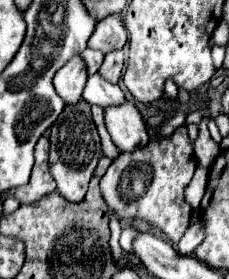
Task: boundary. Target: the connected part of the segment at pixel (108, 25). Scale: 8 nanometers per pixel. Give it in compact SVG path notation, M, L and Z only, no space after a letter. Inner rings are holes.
M107 16L97 24L97 28L87 44L89 44L89 48L95 48L95 50L101 50L103 54L107 54L107 52L123 48L125 42L127 42L127 34L121 24L121 18Z

